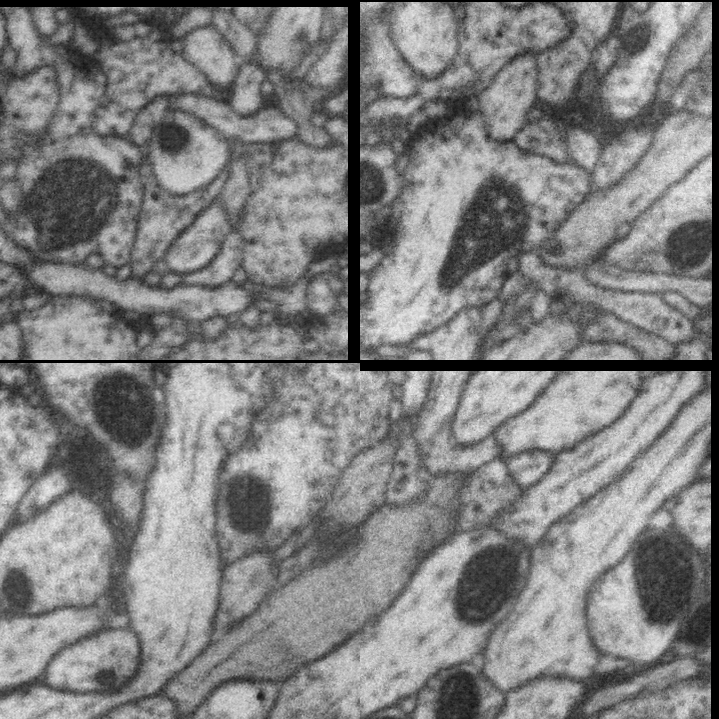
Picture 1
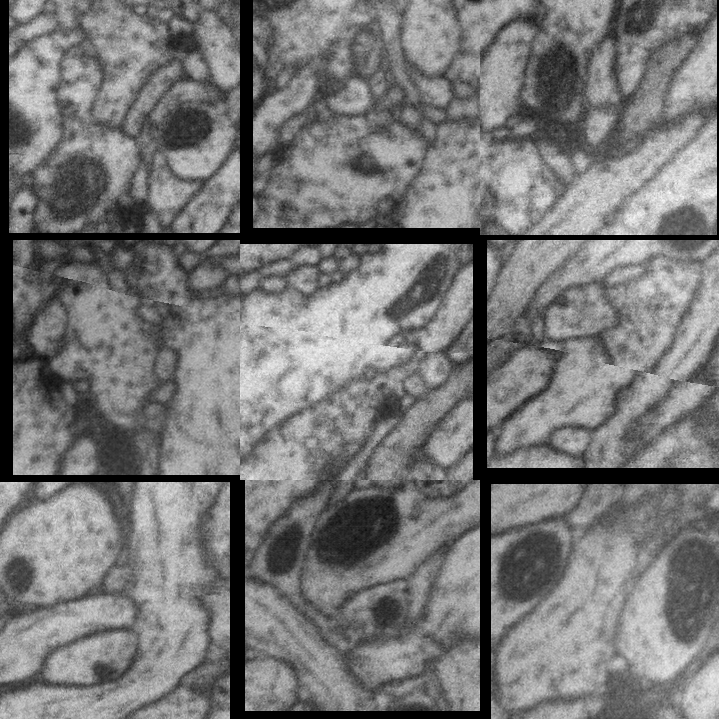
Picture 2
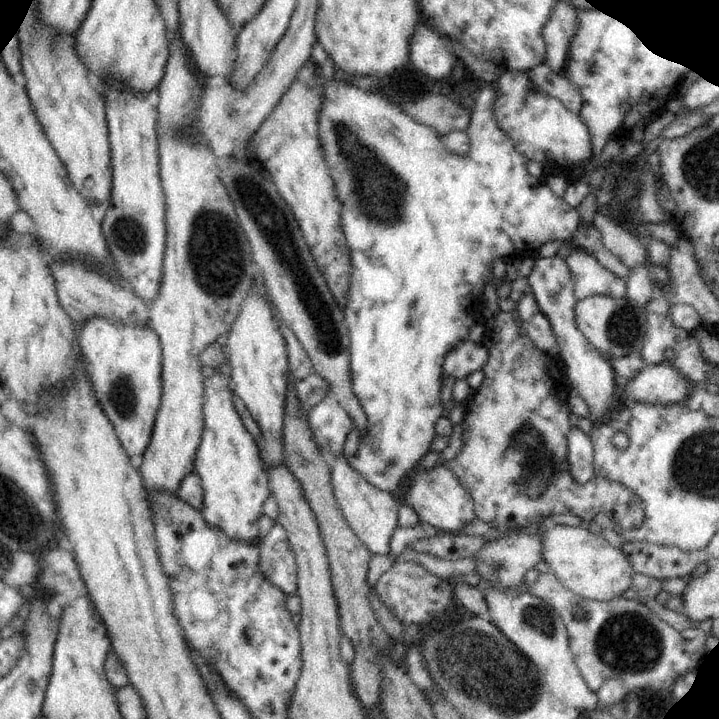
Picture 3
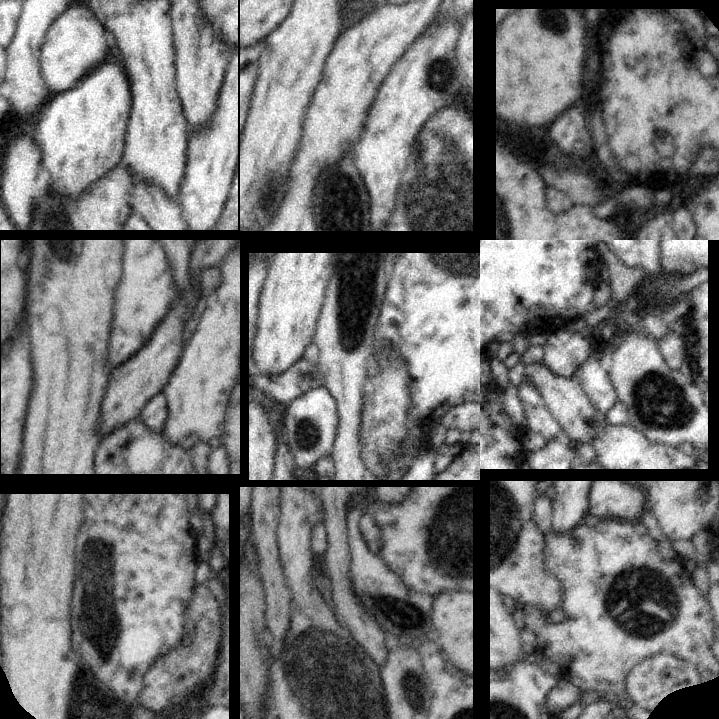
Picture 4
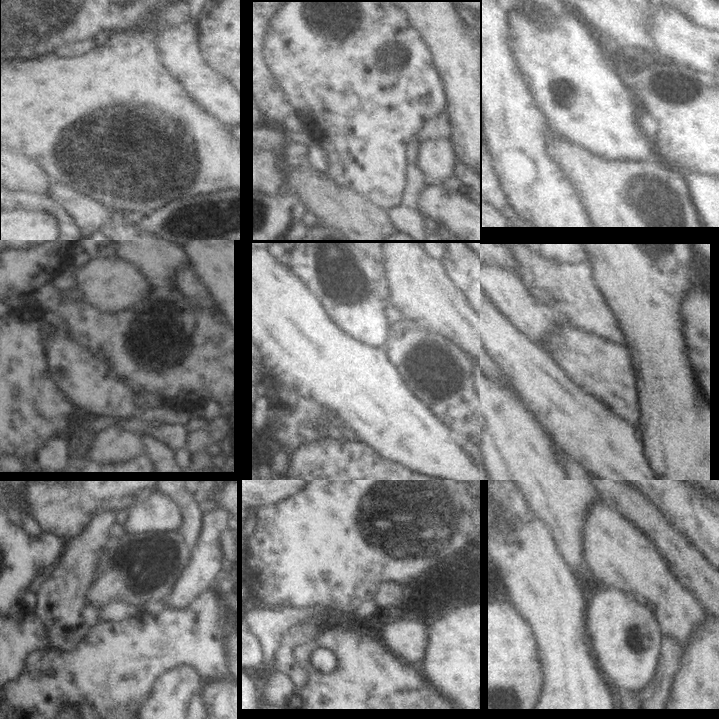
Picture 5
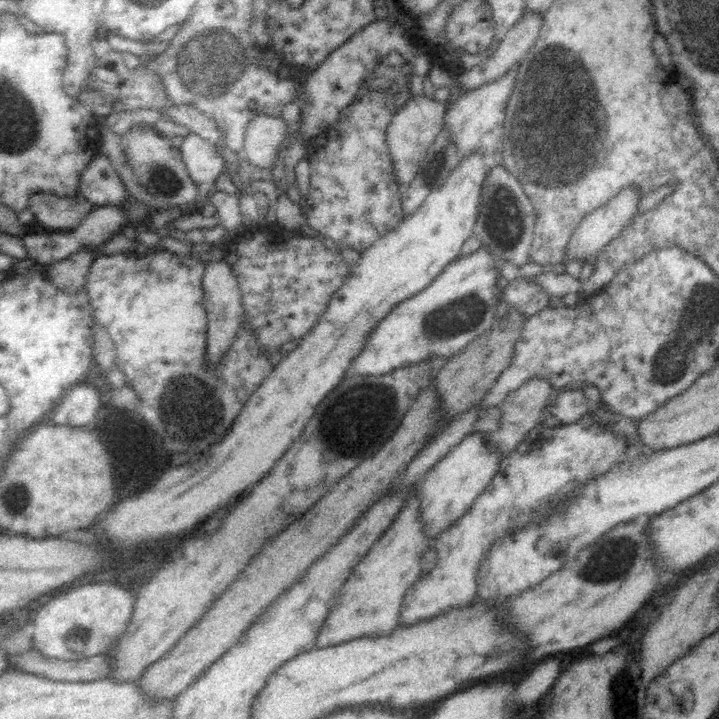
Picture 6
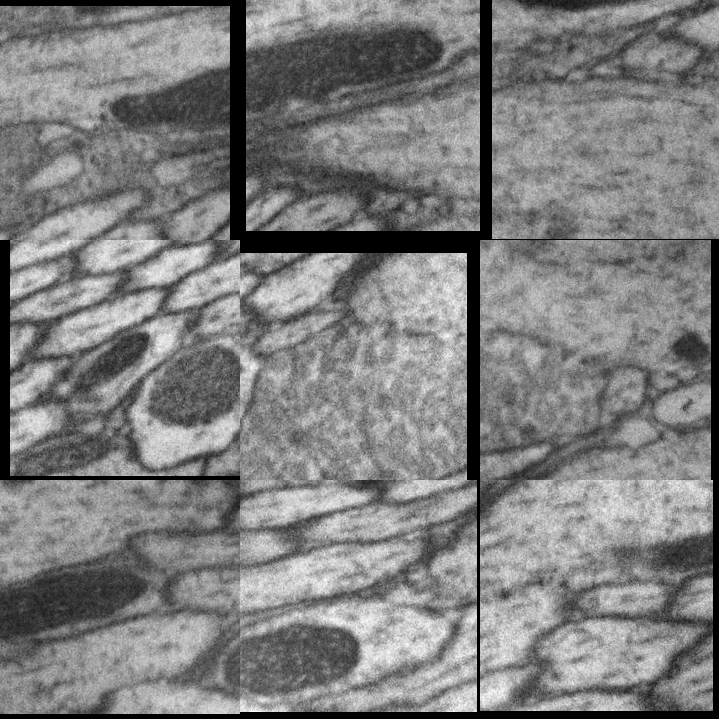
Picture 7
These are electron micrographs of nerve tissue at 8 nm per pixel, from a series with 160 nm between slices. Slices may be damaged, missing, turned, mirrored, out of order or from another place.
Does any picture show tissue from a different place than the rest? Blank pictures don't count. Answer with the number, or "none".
7

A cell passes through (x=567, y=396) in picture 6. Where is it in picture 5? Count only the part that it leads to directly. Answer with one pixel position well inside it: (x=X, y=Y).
(x=436, y=157)

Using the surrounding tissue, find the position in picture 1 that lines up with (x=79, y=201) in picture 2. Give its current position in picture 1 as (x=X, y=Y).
(x=73, y=218)

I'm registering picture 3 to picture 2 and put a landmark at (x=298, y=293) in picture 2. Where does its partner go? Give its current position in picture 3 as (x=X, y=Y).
(x=437, y=357)

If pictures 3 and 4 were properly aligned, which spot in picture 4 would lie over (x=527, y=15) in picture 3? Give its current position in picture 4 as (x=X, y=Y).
(x=671, y=124)

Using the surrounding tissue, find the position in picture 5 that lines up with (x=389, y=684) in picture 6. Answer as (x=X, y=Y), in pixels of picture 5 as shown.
(x=675, y=346)

